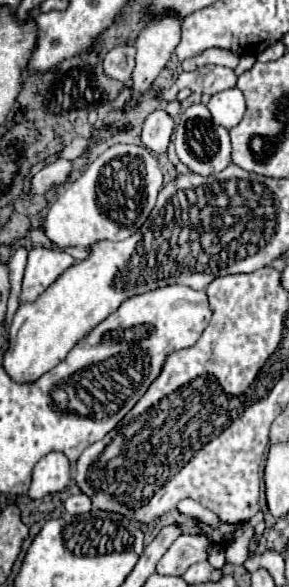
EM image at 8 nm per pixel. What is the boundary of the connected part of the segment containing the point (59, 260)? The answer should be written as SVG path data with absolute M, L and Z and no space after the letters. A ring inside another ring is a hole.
M31 248L27 266L25 266L25 276L23 276L23 290L19 300L21 302L31 302L39 292L47 290L59 274L63 274L71 264L75 264L73 256L49 248Z

